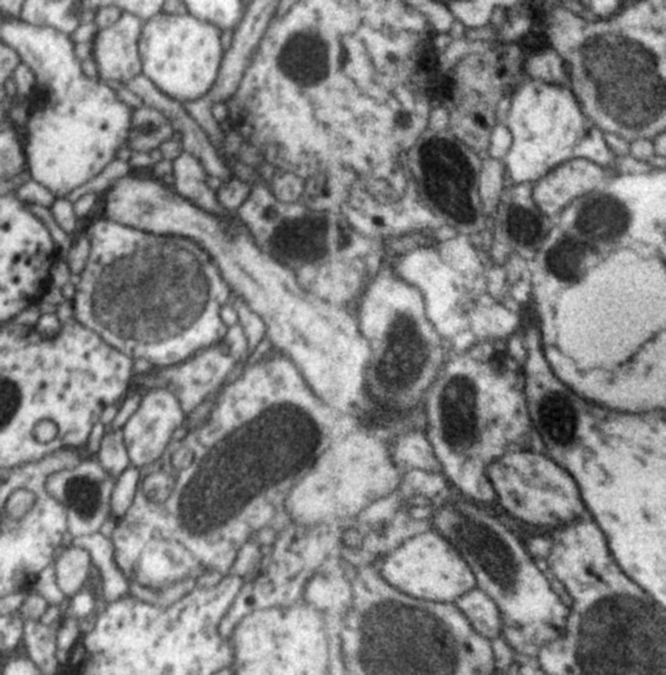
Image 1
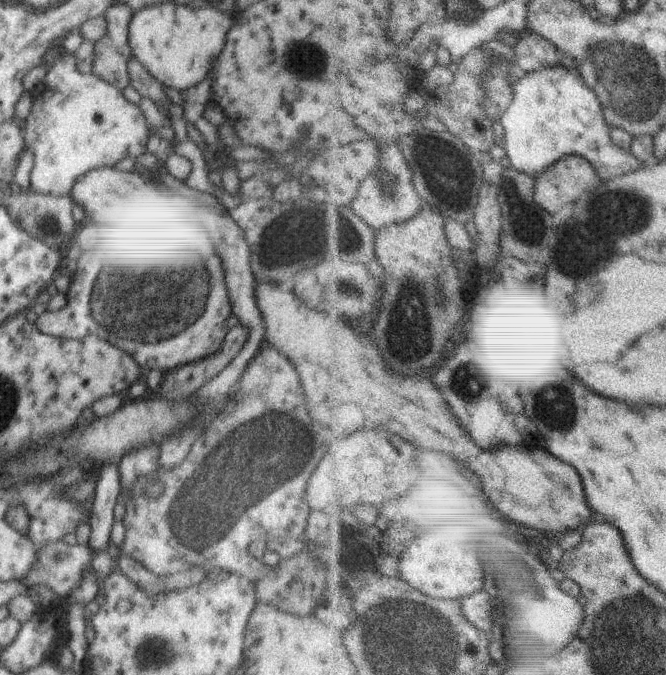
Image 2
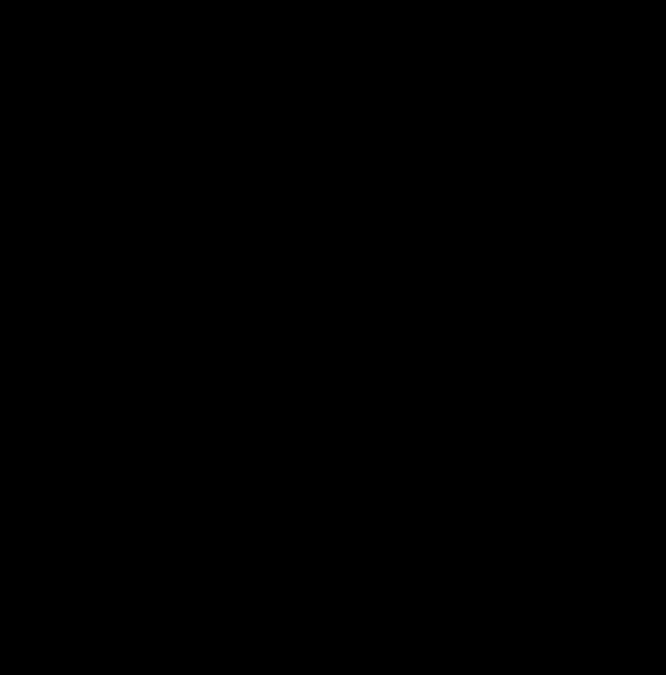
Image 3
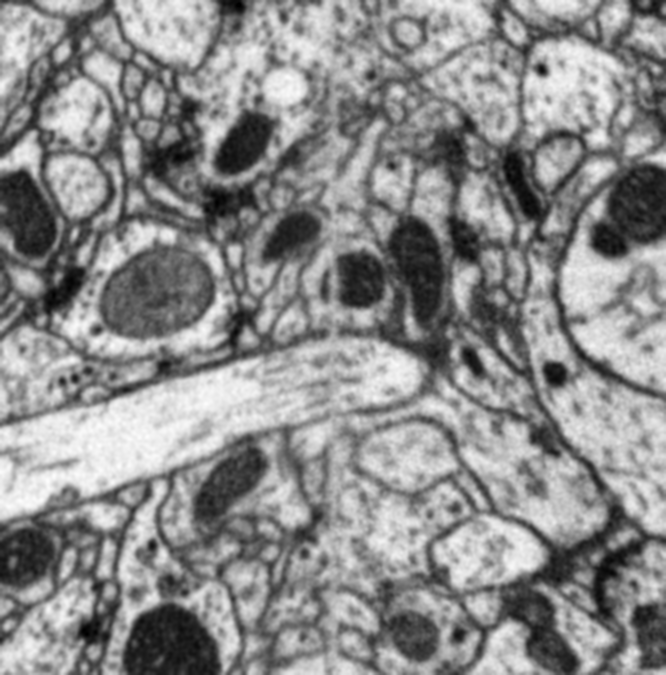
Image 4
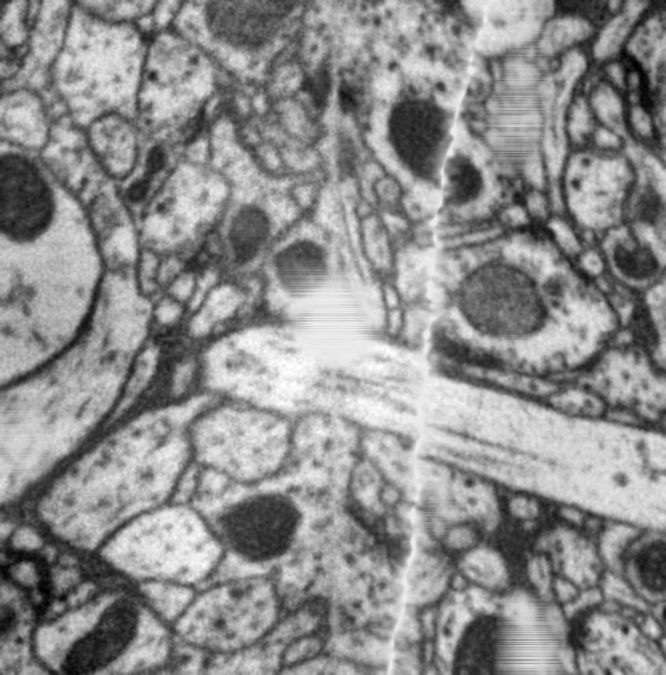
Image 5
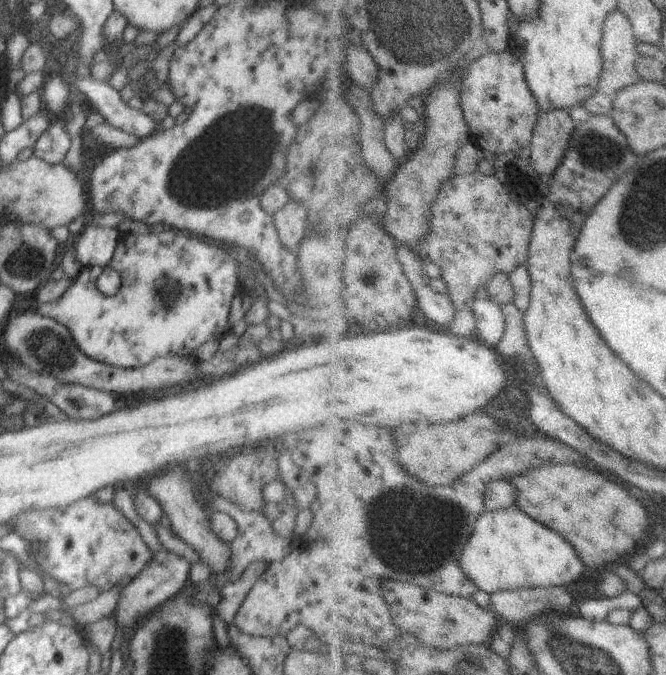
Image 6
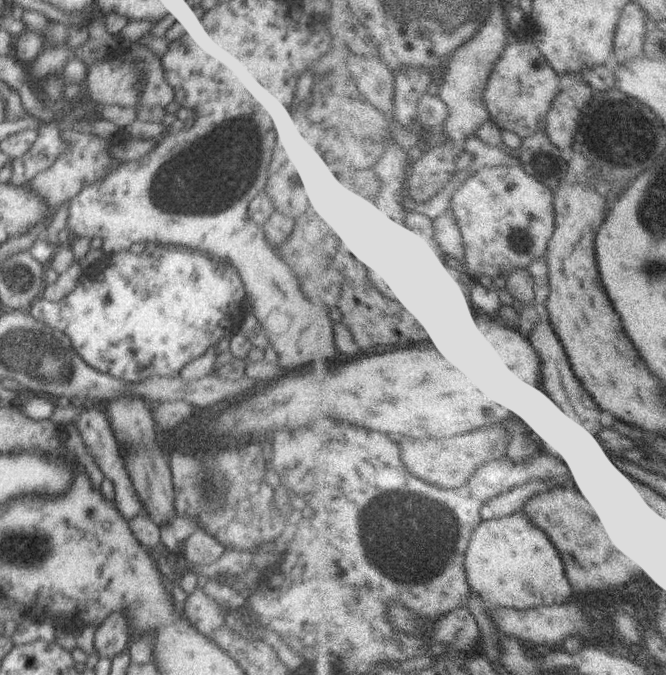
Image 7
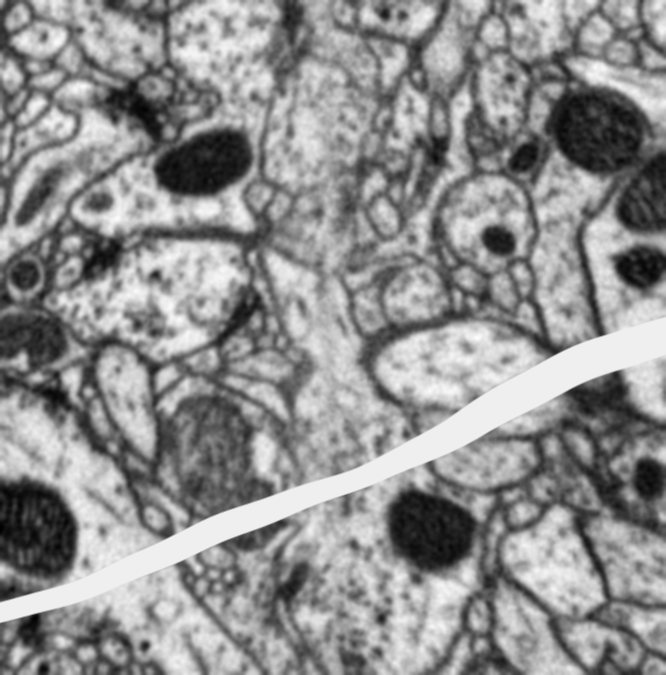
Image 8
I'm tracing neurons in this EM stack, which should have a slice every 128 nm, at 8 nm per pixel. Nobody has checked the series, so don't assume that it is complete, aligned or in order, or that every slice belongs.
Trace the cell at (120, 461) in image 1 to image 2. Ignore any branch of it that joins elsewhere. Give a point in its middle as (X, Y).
(108, 489)

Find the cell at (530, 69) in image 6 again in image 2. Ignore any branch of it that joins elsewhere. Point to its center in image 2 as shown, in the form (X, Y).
(556, 114)

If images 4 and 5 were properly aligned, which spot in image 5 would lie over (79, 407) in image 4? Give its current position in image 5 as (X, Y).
(585, 413)

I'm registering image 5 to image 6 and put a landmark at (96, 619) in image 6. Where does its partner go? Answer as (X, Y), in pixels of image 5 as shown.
(568, 625)

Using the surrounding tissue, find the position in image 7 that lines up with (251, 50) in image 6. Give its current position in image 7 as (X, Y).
(254, 47)

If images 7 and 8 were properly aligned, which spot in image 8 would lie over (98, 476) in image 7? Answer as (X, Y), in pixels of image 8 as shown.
(99, 455)

